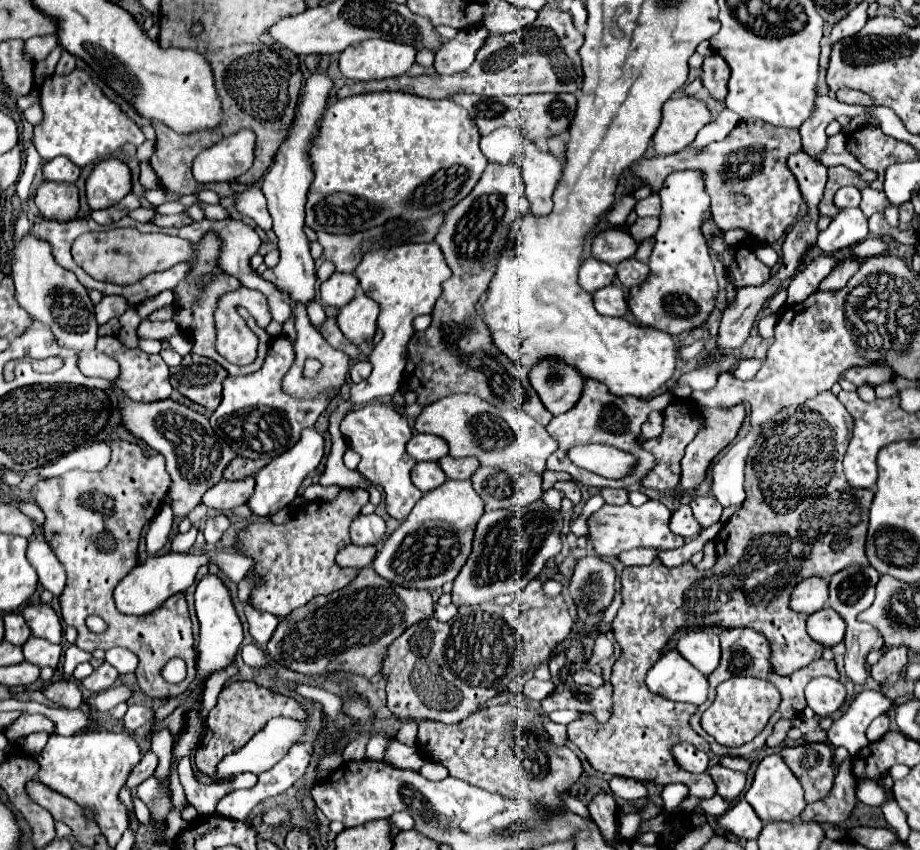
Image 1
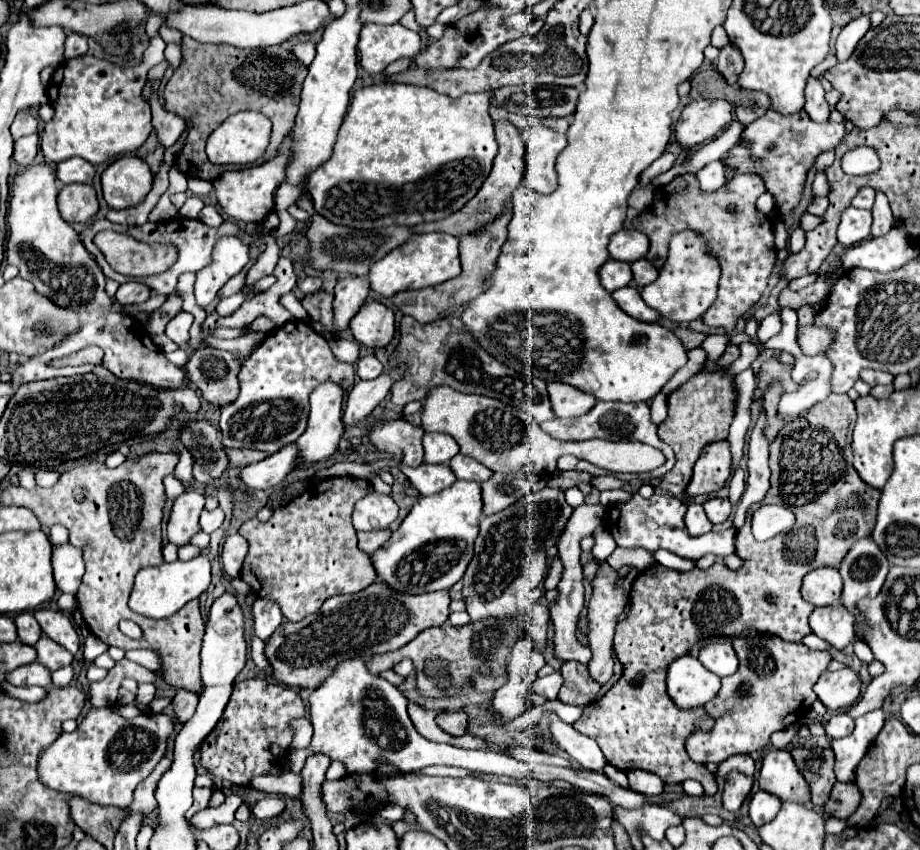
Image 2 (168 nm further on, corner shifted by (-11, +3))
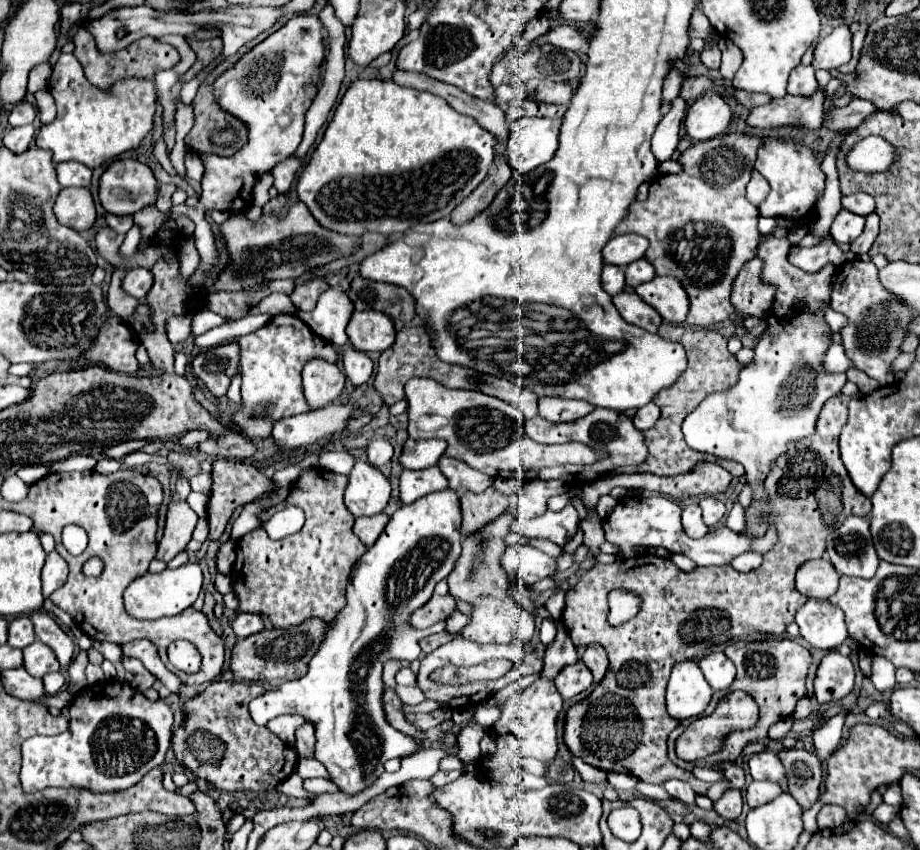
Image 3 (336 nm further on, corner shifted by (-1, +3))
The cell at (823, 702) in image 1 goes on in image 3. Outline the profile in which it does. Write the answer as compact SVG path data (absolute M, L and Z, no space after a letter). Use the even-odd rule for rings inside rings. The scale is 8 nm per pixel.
M832 649L818 665L814 679L814 695L818 703L844 699L854 687L854 665L848 657Z

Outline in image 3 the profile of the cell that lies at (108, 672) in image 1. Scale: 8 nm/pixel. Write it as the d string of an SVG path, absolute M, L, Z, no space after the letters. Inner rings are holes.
M124 657L124 667L126 667L126 671L130 671L132 675L134 675L134 681L132 681L132 687L136 687L138 691L144 691L144 689L148 689L148 687L152 687L154 685L154 681L156 681L156 677L138 661L136 658Z

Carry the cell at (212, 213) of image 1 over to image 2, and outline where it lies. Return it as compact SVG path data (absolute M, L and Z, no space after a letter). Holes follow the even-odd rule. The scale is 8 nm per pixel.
M206 205L204 209L202 209L202 213L200 213L200 219L206 223L206 225L210 225L210 227L218 227L224 219L222 219L222 215L220 215L220 211L214 207L214 205Z

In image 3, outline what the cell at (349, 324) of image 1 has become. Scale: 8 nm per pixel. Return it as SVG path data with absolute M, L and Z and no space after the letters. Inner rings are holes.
M354 311L348 329L350 343L358 351L386 351L394 345L394 321L380 311Z

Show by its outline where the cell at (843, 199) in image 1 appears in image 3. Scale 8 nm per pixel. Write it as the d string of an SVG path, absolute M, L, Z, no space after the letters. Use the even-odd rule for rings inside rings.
M854 193L854 195L844 195L842 197L842 207L846 211L858 213L858 215L868 215L874 211L874 199L866 193Z

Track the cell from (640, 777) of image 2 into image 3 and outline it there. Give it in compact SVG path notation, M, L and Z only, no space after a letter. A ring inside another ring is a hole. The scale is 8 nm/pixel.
M638 781L636 791L648 799L656 799L656 801L668 801L672 799L672 795L662 787L662 785L648 785L644 781Z

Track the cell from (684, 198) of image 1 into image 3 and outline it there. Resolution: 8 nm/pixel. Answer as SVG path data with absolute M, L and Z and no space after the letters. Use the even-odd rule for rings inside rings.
M654 277L634 289L648 305L652 305L660 317L668 323L684 323L688 315L688 295L680 281L674 277Z

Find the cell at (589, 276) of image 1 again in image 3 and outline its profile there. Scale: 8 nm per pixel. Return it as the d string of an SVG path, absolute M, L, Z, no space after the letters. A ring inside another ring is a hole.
M604 265L602 271L602 287L610 293L610 295L618 295L626 289L624 283L624 269L622 267L614 267L614 265Z

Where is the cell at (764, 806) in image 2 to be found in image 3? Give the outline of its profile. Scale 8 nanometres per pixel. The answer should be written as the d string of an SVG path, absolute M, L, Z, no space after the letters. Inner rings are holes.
M752 781L746 789L746 799L748 799L748 805L754 809L754 807L760 807L768 801L772 801L774 797L778 797L782 793L782 787L778 783L760 783L760 781Z

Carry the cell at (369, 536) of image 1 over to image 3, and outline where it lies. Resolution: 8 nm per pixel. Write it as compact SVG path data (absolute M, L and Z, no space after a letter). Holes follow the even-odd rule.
M356 461L344 495L346 507L354 517L368 517L382 513L390 499L390 481L380 473L378 467L368 461Z

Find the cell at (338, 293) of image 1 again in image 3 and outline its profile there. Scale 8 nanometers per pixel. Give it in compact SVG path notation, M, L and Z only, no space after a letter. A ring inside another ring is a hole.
M330 287L318 299L318 305L310 313L298 313L298 317L322 339L342 347L348 343L346 325L354 313L352 301L340 287Z

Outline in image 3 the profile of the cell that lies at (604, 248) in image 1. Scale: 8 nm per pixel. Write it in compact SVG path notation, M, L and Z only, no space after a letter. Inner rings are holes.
M626 233L626 235L612 237L606 243L602 255L604 255L604 263L626 267L632 261L642 259L646 249L648 249L648 239L634 233Z

